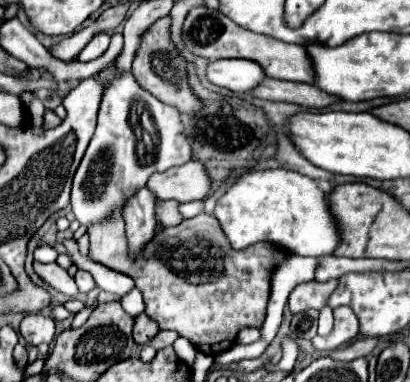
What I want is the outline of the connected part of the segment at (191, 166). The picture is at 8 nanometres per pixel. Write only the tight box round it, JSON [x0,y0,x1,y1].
[148,161,210,203]

